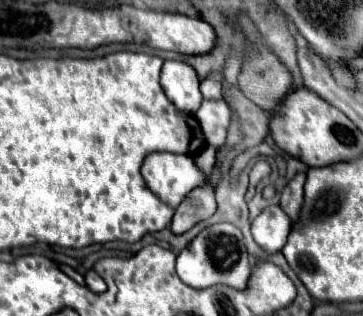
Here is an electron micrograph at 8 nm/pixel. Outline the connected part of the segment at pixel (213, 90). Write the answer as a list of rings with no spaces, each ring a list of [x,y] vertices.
[[[209,73],[205,79],[201,79],[201,93],[205,99],[223,99],[223,75]]]

